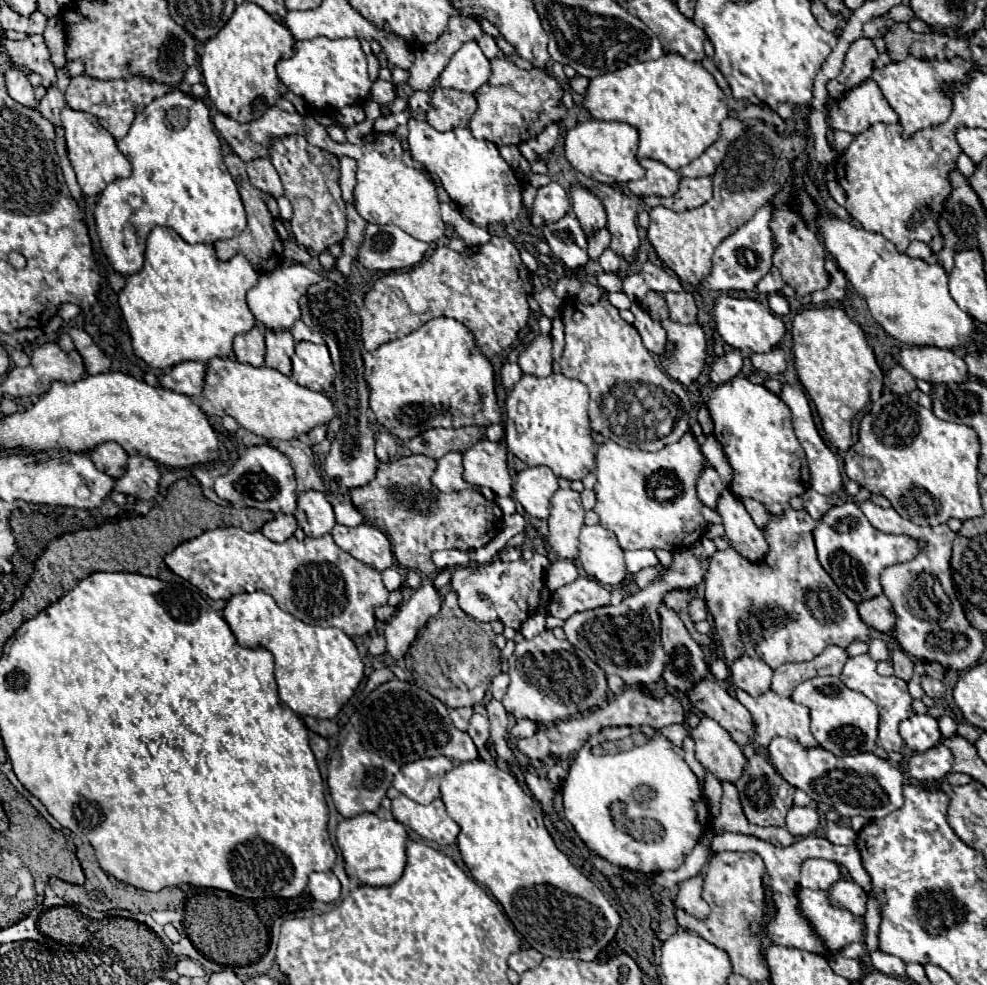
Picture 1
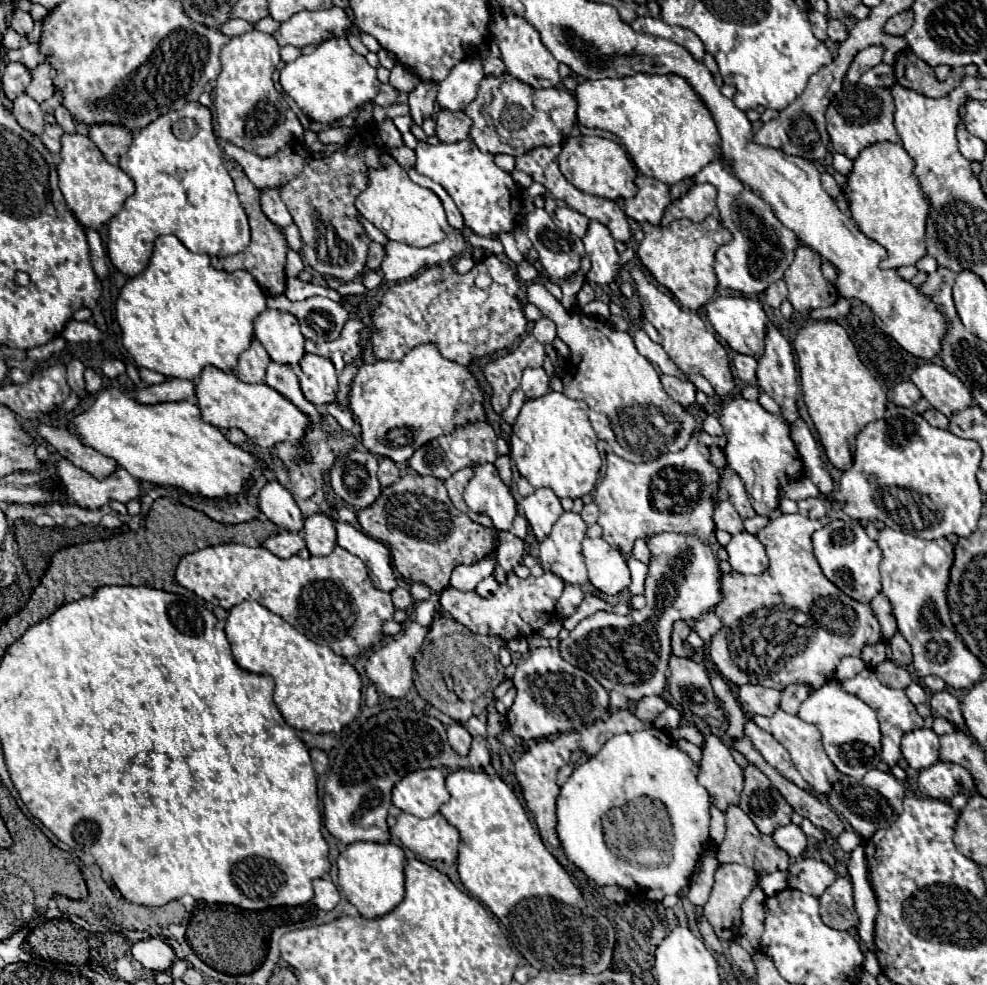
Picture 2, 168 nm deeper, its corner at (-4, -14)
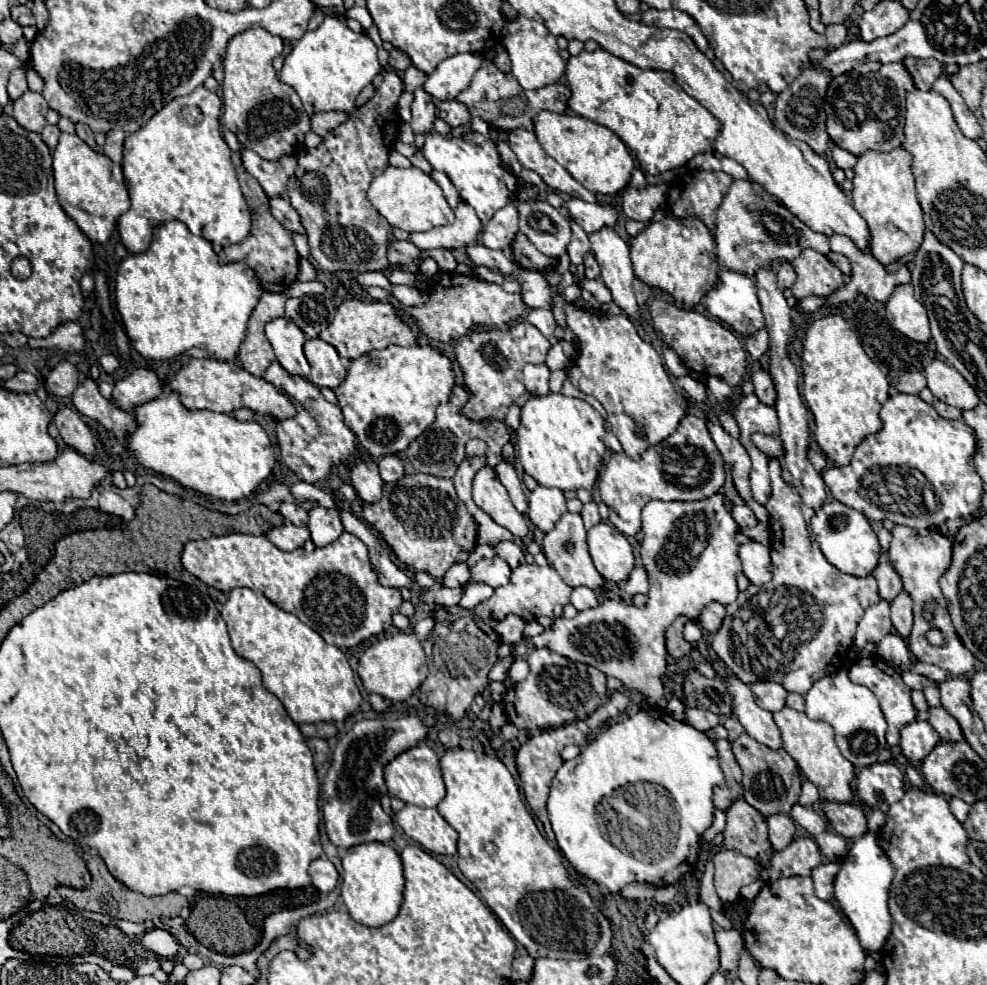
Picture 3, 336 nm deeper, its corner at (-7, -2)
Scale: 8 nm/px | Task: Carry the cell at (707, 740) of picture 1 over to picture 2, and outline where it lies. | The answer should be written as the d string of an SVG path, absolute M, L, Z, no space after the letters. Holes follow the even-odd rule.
M705 736L699 784L711 794L713 804L725 812L729 804L737 804L743 790L743 770L733 760L727 744L713 736Z

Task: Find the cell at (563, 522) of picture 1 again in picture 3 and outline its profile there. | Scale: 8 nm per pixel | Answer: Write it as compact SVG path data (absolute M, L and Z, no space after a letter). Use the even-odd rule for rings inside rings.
M566 512L558 524L554 526L554 530L546 532L544 534L544 540L542 540L542 550L544 550L544 556L548 560L548 564L552 568L556 568L556 572L562 576L562 580L568 584L568 586L588 586L592 590L600 588L604 584L602 576L598 576L592 560L590 560L590 554L588 554L588 544L586 544L586 528L582 524L582 516L580 514L574 514L574 512Z

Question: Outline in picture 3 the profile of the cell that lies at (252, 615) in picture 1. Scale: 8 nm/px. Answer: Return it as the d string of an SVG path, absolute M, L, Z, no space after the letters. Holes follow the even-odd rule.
M234 588L222 606L222 618L228 624L234 652L260 668L264 686L284 704L296 724L343 721L360 706L362 694L346 654L326 644L318 632L272 604L262 592Z

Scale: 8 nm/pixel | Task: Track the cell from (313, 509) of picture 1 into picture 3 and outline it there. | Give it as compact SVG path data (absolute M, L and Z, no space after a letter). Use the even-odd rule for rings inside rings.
M316 506L308 514L310 514L310 518L308 518L308 530L310 530L312 542L316 546L328 546L334 540L338 540L338 536L344 532L338 510Z

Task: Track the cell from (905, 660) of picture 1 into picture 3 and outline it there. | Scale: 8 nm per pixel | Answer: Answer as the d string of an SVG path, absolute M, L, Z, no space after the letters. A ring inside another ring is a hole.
M900 592L900 596L890 604L892 606L892 626L902 636L908 638L912 630L912 600L906 592Z

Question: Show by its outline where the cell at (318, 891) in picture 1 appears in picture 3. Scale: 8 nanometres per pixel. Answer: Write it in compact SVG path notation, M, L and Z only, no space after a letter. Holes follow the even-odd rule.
M316 858L310 868L310 878L312 878L312 884L320 890L320 892L332 892L334 886L338 884L338 872L334 868L334 864L326 858Z

